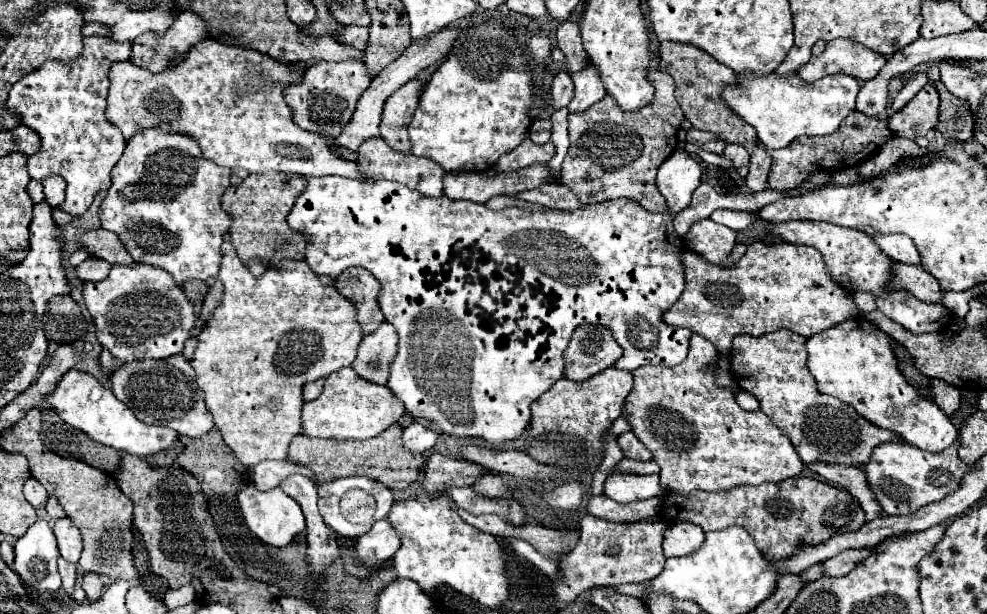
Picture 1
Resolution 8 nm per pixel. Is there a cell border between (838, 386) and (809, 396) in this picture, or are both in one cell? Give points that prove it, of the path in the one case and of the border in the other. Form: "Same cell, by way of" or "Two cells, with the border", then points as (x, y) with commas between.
Two cells, with the border (808, 355), (807, 367), (815, 378), (819, 391), (832, 395), (843, 401), (843, 403), (847, 403), (859, 415), (864, 417)

